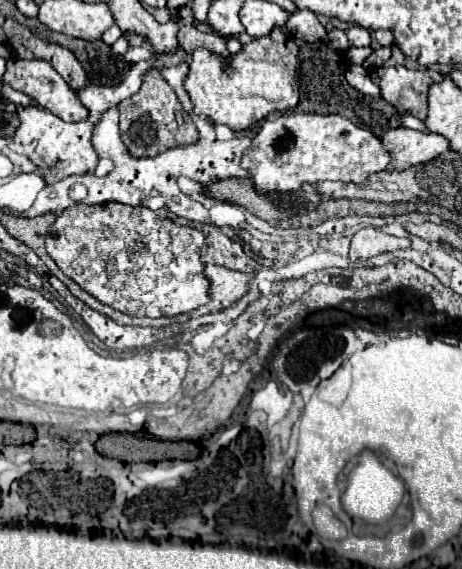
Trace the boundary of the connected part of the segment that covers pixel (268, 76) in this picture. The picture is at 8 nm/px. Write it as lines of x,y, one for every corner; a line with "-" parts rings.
282,26
274,28
268,36
254,38
250,44
244,44
238,54
232,54
232,72
226,72
226,68
222,68
222,60
226,58
206,48
196,48
192,52
184,88
192,98
196,114
208,116
212,122
226,124
232,130
244,130
270,112
280,112
298,104
296,56
298,46

